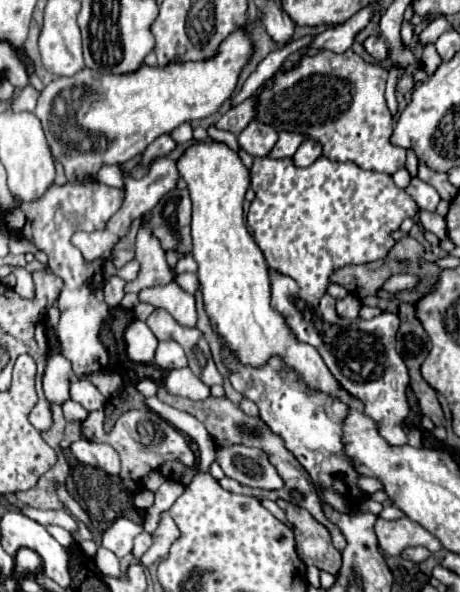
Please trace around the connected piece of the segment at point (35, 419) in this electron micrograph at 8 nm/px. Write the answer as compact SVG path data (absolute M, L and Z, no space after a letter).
M45 400L45 412L31 412L31 424L39 430L39 432L45 432L53 426L53 418L51 418L51 408L49 408L49 402Z

